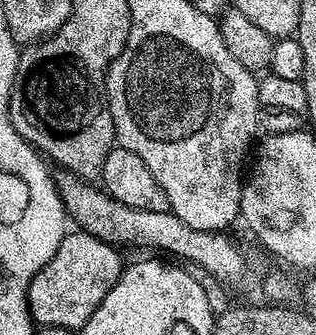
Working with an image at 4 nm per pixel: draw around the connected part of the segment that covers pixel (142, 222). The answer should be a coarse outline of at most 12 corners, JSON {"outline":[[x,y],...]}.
{"outline":[[62,171],[78,229],[109,244],[162,248],[262,305],[292,305],[285,272],[247,268],[225,232],[168,210],[135,210]]}

